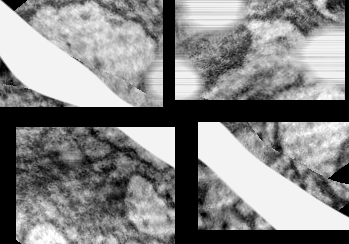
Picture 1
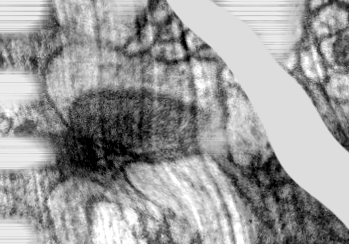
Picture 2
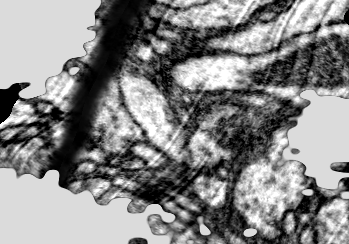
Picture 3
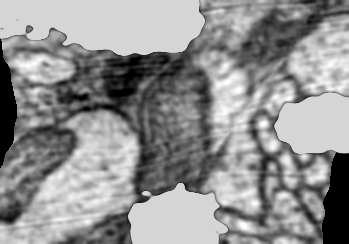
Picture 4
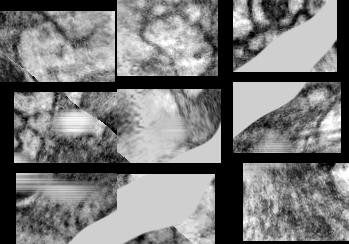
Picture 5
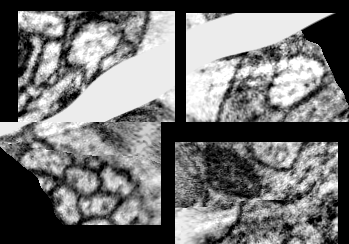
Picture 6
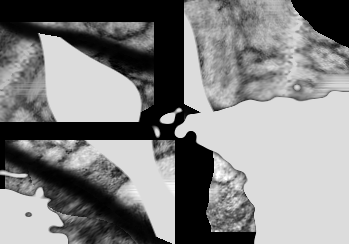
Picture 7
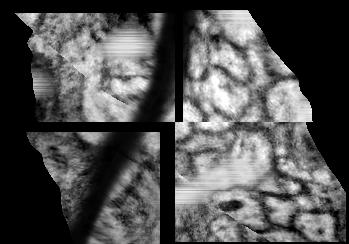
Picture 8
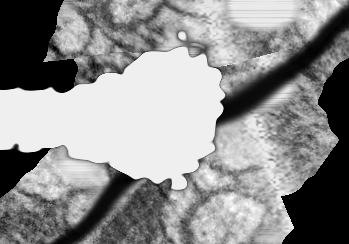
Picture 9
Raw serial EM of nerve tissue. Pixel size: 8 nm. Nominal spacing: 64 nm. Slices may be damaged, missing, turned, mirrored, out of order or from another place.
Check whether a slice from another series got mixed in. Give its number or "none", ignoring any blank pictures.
3

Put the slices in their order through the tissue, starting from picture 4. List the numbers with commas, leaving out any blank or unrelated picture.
4, 6, 7, 2, 1, 5, 9, 8

